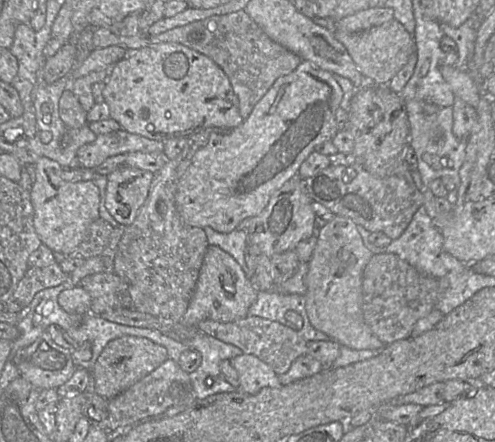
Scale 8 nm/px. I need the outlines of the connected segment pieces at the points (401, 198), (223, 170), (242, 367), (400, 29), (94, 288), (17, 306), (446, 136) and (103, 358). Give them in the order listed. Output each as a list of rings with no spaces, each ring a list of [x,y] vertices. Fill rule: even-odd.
[[[404,160],[395,168],[395,174],[384,178],[370,174],[355,162],[346,166],[330,165],[317,174],[306,178],[304,184],[310,198],[325,206],[335,216],[350,218],[356,225],[361,225],[370,232],[383,232],[394,240],[401,236],[417,209],[423,205],[423,193],[415,185],[410,173],[409,164]]]
[[[302,60],[292,72],[279,77],[262,96],[262,98],[255,104],[249,116],[243,119],[240,125],[232,129],[211,133],[207,143],[195,153],[190,166],[178,182],[175,195],[176,207],[182,221],[191,227],[199,227],[202,229],[205,227],[211,227],[219,233],[229,233],[235,230],[242,220],[252,218],[260,214],[266,207],[272,193],[298,173],[301,163],[310,155],[311,152],[314,151],[314,148],[327,140],[332,140],[339,131],[336,125],[335,112],[341,105],[342,100],[343,90],[335,80],[333,73],[321,69],[319,66],[310,61]]]
[[[242,353],[230,359],[230,364],[239,376],[239,388],[247,394],[255,395],[262,388],[279,388],[282,384],[272,368],[251,354]]]
[[[395,19],[355,33],[334,29],[334,37],[345,46],[355,65],[364,76],[365,81],[375,85],[387,85],[407,63],[409,57],[413,53],[417,53],[417,46],[413,35]]]
[[[97,273],[84,277],[80,283],[91,296],[90,313],[99,316],[105,311],[133,308],[129,285],[115,273]]]
[[[56,262],[45,267],[28,268],[10,298],[4,303],[5,310],[16,313],[26,310],[37,292],[58,286],[68,279],[69,274]]]
[[[404,100],[410,125],[409,144],[413,147],[417,160],[417,171],[420,173],[424,188],[429,183],[443,176],[450,176],[456,183],[456,191],[460,185],[459,170],[465,160],[467,139],[457,138],[453,133],[453,106],[440,107],[435,104],[429,104],[423,100]]]
[[[135,336],[116,338],[105,346],[91,371],[95,380],[95,391],[101,397],[111,400],[150,374],[168,358],[164,346],[147,338]]]

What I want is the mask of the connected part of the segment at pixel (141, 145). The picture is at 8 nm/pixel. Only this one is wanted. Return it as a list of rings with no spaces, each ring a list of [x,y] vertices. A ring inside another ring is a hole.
[[[124,130],[97,135],[89,144],[81,146],[77,151],[80,167],[93,169],[106,159],[118,154],[130,152],[161,153],[164,143],[148,139]]]

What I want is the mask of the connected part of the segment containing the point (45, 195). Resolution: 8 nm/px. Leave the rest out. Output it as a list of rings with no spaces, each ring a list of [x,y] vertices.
[[[44,156],[38,158],[30,198],[34,228],[41,242],[53,252],[69,255],[86,238],[91,224],[100,218],[100,191],[93,181],[74,183],[63,180],[62,171],[62,166],[56,161]]]

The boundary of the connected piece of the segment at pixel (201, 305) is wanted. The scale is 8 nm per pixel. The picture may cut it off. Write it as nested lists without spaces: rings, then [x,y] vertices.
[[[209,245],[199,271],[195,291],[180,323],[187,328],[196,328],[203,320],[225,323],[244,318],[257,298],[257,292],[231,255],[218,246]]]

